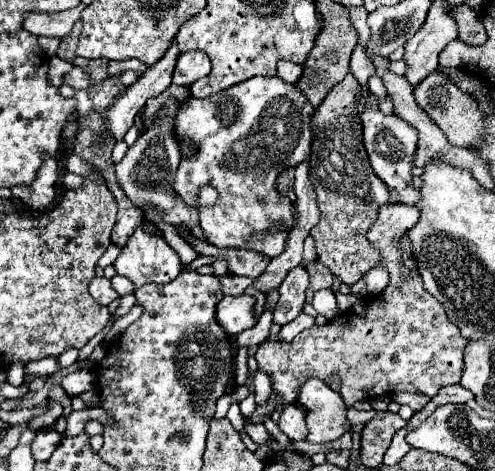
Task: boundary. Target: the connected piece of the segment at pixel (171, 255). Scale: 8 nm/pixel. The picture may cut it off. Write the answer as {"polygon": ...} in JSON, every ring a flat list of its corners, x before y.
{"polygon":[[140,225,140,229,136,229,132,233,132,237,128,239,126,247,122,249,120,257,114,263,118,275,128,277,136,287,142,287,146,283,168,283,172,279,176,279,176,275,182,271,182,263,178,253,164,241,162,235,158,233,148,233,144,231,144,225]]}

